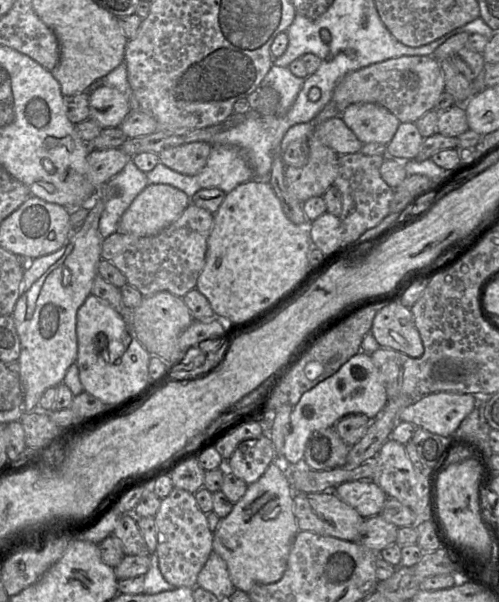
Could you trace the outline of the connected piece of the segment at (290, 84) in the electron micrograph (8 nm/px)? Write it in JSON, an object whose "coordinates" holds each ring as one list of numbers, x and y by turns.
{"coordinates":[[272,65,260,86,271,87,280,97,280,112,284,116,292,107,304,84,304,79,291,73,288,67]]}

